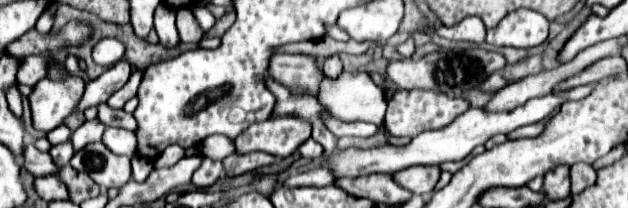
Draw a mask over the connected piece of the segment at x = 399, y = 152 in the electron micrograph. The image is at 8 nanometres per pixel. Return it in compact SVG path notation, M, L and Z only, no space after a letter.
M548 94L542 98L534 98L528 100L528 104L512 110L512 112L494 112L488 114L482 108L470 108L468 112L464 112L460 118L456 118L452 124L446 124L444 128L438 130L428 130L422 132L420 136L412 138L410 144L406 146L378 146L378 148L370 148L370 150L358 150L358 148L346 148L346 150L336 150L332 152L332 156L324 158L322 164L336 164L336 176L366 176L366 174L374 174L374 172L388 172L394 174L398 170L404 170L408 166L416 166L416 164L442 164L448 160L462 160L466 158L478 144L486 144L488 138L496 136L496 134L508 134L520 126L526 124L534 124L534 122L542 122L546 120L556 108L560 108L564 104L562 98Z

